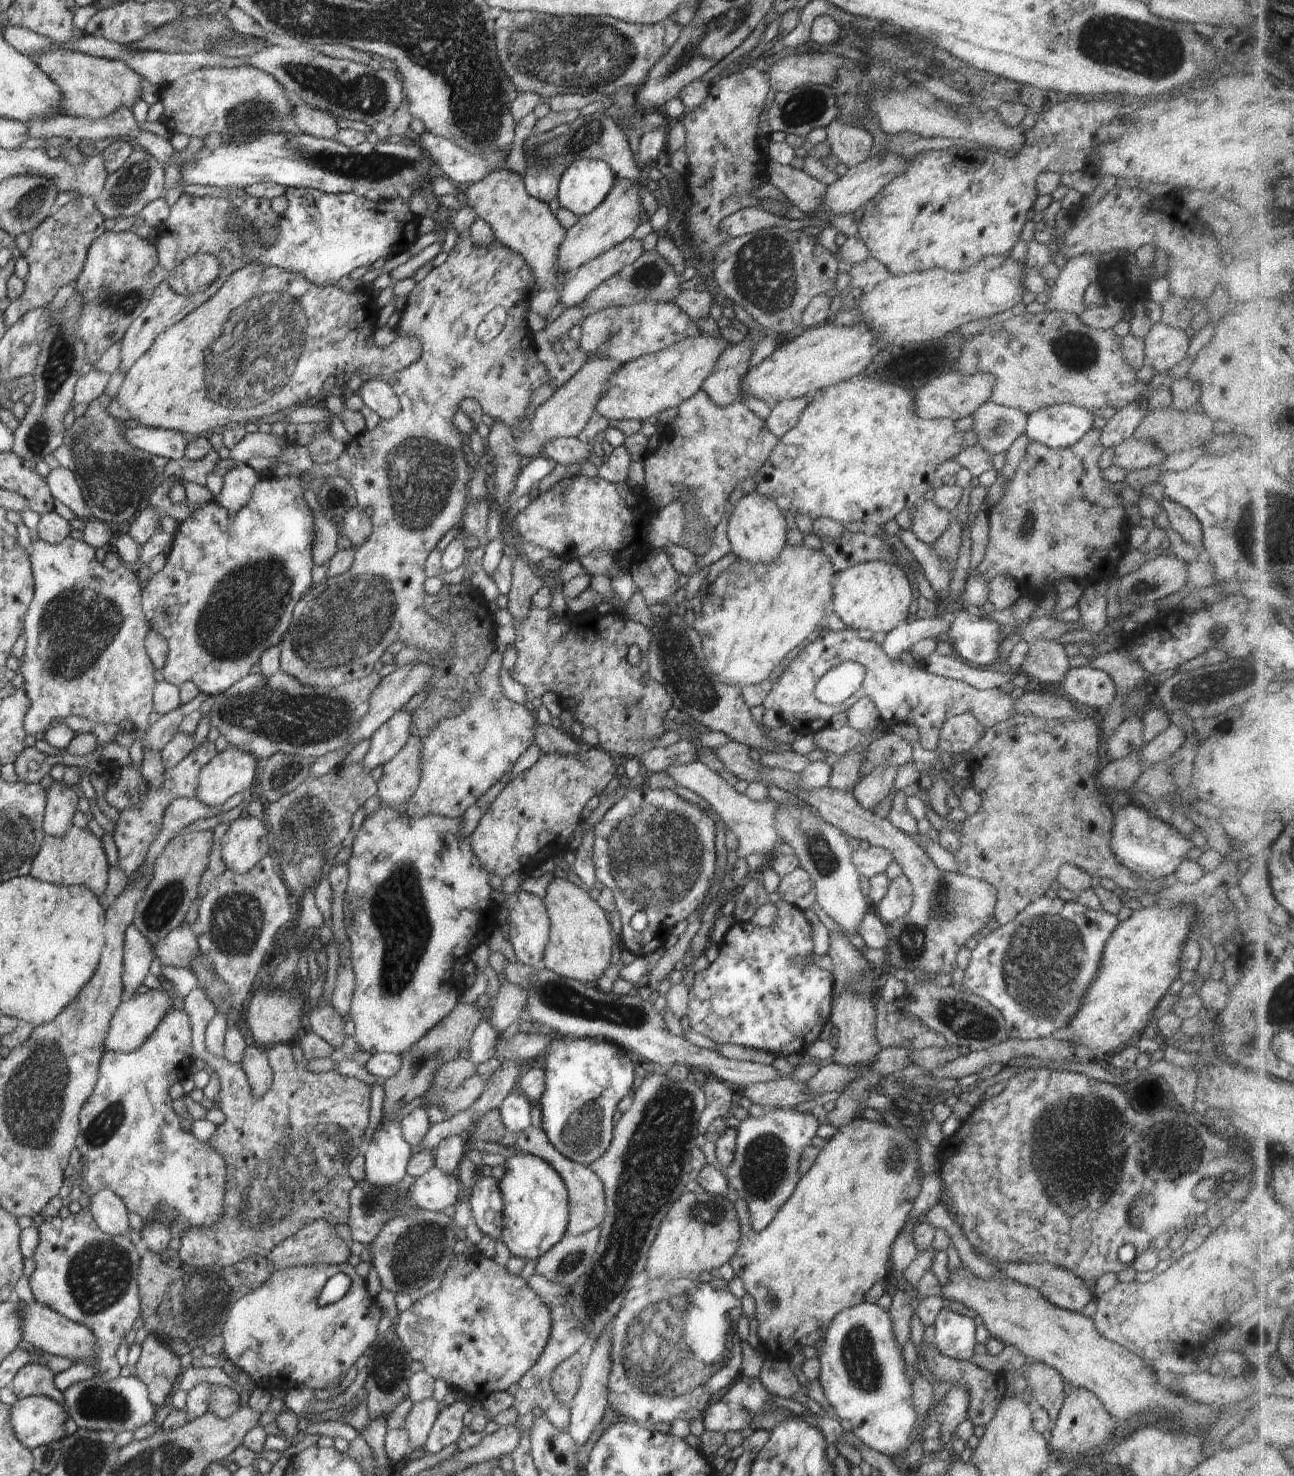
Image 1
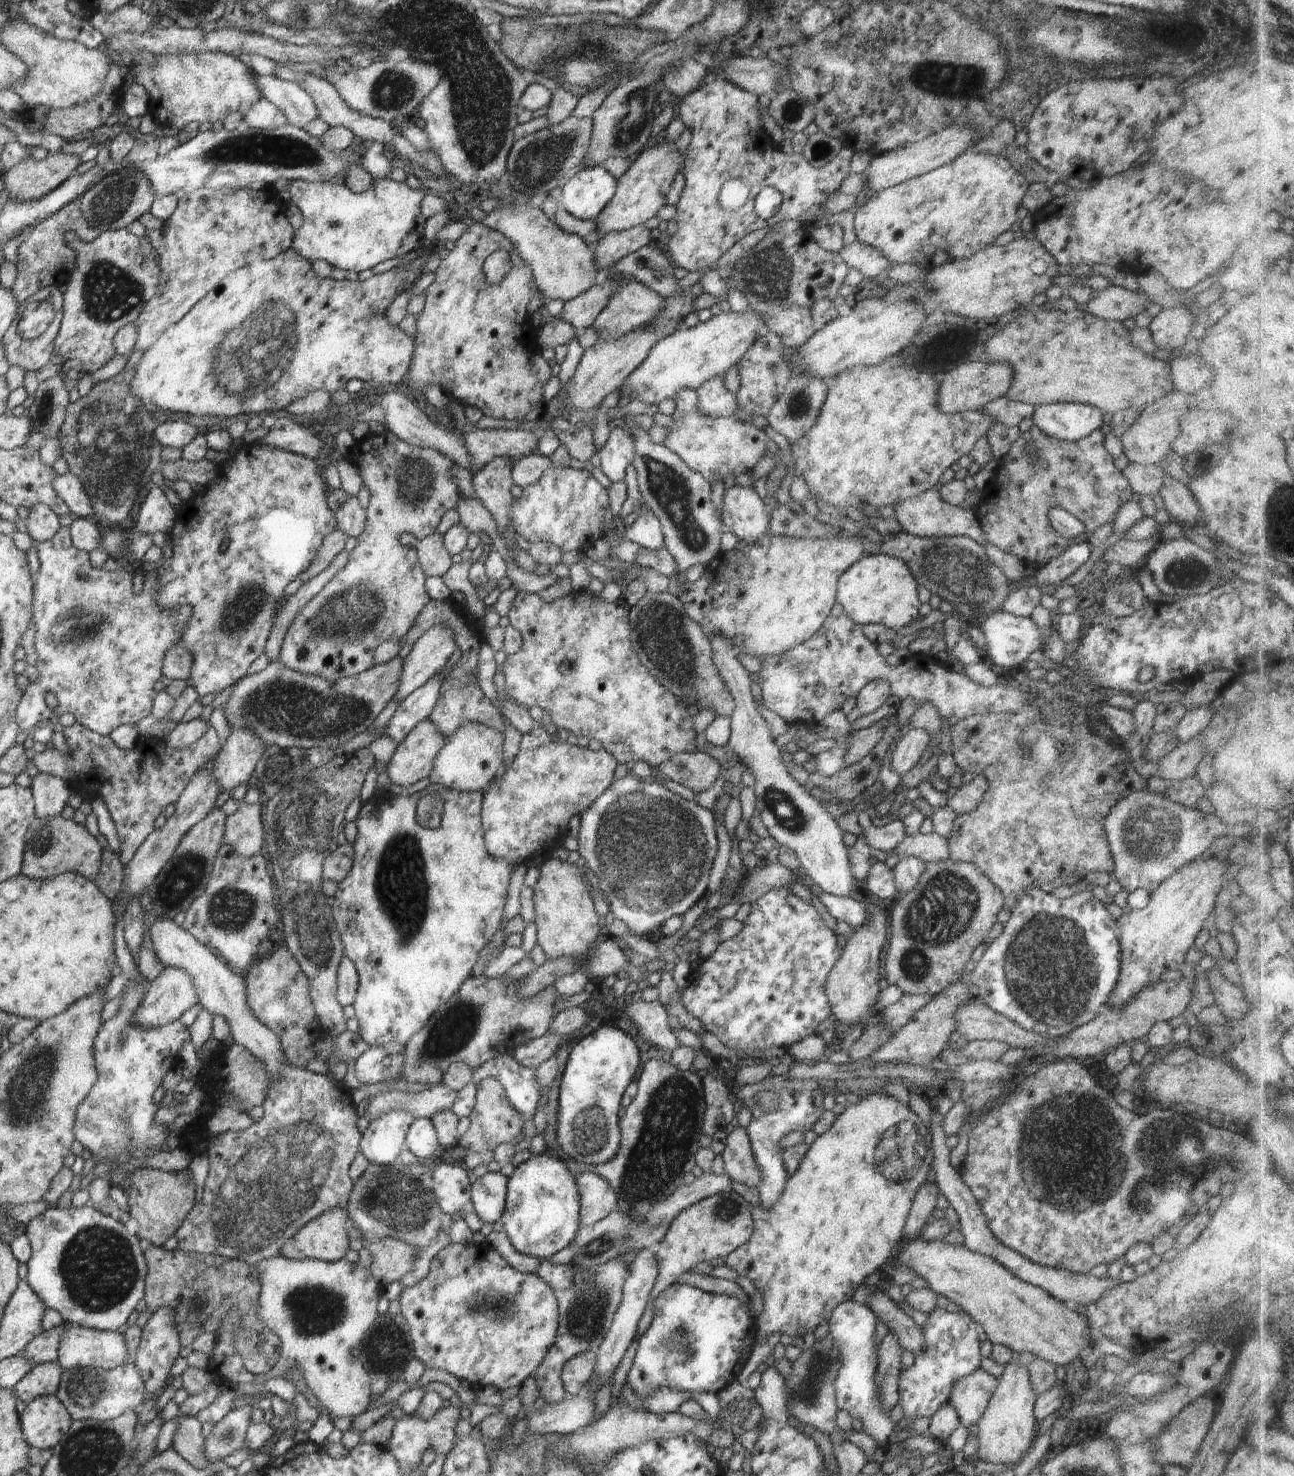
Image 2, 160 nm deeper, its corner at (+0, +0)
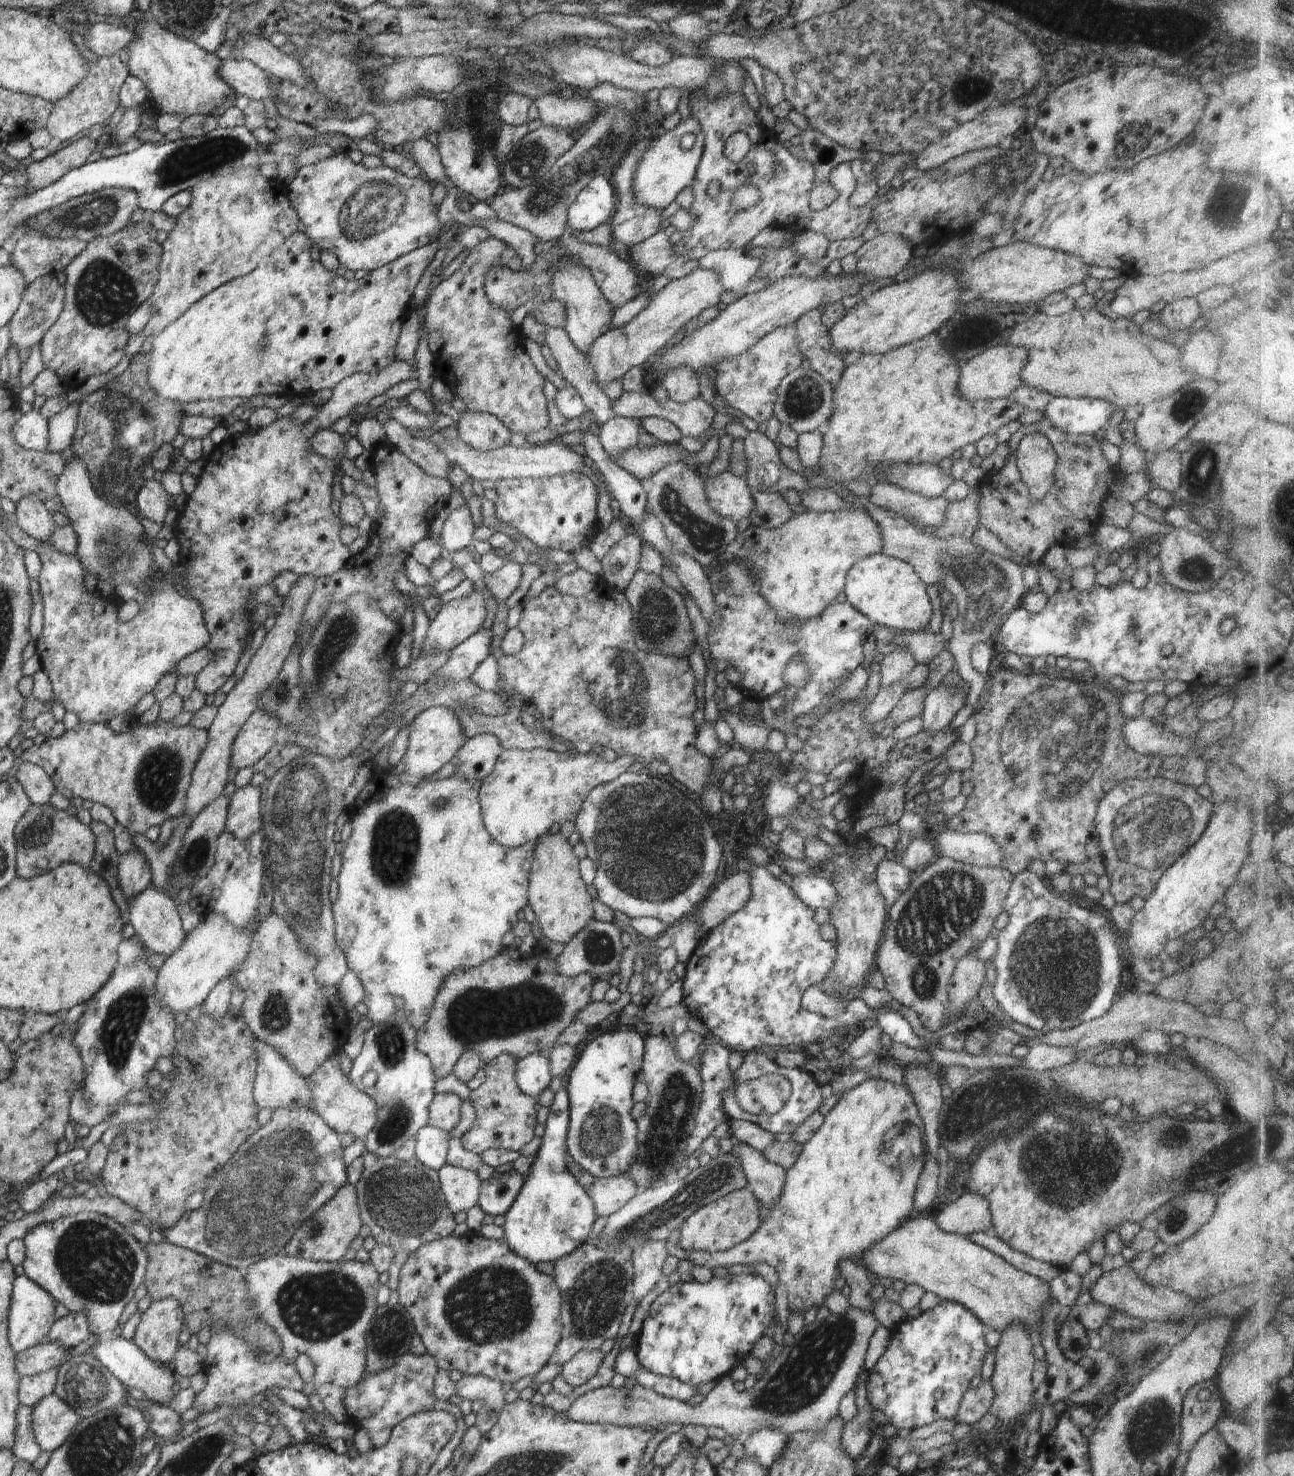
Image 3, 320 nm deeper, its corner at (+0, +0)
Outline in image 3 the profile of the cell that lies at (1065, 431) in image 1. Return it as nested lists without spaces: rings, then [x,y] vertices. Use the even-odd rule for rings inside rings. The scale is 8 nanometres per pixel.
[[[1052,397],[1044,416],[1065,433],[1100,436],[1115,410],[1118,409],[1104,399]]]

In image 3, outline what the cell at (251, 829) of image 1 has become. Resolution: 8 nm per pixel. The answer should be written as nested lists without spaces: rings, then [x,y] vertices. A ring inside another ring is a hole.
[[[254,785],[238,787],[229,800],[227,831],[236,838],[245,839],[260,832],[262,819],[260,812],[260,788]]]

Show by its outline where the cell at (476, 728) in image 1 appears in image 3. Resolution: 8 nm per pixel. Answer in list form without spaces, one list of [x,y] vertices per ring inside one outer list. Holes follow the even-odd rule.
[[[484,733],[469,738],[456,753],[455,757],[459,760],[456,774],[483,782],[503,750],[498,737],[493,734]]]

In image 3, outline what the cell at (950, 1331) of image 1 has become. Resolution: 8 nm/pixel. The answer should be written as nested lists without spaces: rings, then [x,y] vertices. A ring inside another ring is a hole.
[[[941,1300],[934,1308],[917,1311],[890,1330],[886,1351],[869,1371],[866,1382],[867,1404],[880,1410],[896,1428],[912,1430],[940,1419],[955,1420],[963,1396],[972,1378],[980,1374],[986,1352],[985,1324],[959,1302]]]

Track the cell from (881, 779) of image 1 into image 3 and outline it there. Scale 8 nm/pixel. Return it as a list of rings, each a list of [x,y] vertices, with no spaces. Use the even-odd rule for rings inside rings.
[[[938,685],[929,690],[921,712],[923,730],[937,731],[950,725],[956,712],[965,706],[966,696],[962,687]]]

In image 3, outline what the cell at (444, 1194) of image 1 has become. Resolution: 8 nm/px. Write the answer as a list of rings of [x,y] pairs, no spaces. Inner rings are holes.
[[[446,1163],[437,1174],[448,1208],[454,1215],[458,1212],[467,1213],[477,1204],[481,1189],[477,1172]]]

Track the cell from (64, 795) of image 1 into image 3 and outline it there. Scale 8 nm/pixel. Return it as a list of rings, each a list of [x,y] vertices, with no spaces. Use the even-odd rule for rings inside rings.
[[[23,762],[18,770],[16,778],[26,791],[31,804],[42,806],[50,803],[50,796],[55,788],[44,769],[35,764]]]

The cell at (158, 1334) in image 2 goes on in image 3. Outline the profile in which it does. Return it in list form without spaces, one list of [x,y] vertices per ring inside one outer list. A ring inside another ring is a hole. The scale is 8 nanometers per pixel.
[[[174,1297],[152,1301],[142,1313],[131,1341],[154,1362],[167,1365],[179,1347],[178,1335],[184,1318],[183,1308]]]

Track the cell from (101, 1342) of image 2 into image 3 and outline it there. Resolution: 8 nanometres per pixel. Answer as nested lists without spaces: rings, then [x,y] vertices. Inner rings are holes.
[[[112,1334],[104,1336],[100,1343],[90,1351],[124,1386],[138,1388],[146,1394],[149,1401],[163,1407],[170,1407],[170,1401],[179,1388],[173,1372],[166,1364],[157,1363],[148,1358],[130,1339],[125,1339],[122,1336],[116,1337]]]

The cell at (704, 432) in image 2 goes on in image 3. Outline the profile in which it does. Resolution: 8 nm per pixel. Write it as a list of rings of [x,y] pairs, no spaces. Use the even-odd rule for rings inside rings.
[[[689,366],[670,367],[660,382],[668,398],[677,403],[690,402],[701,388],[697,374]]]

